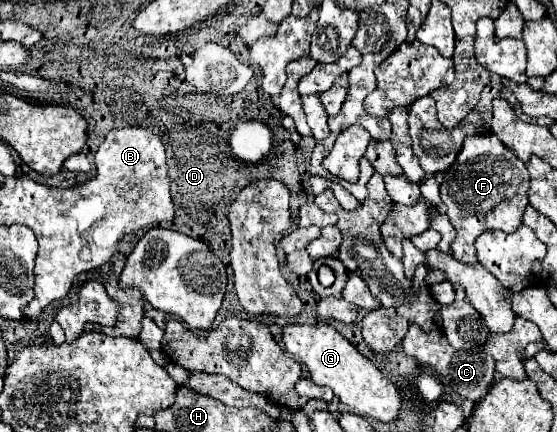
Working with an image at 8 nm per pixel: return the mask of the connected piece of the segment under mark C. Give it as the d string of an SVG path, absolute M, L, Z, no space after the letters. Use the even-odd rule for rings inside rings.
M411 325L407 335L403 337L403 349L409 357L415 357L421 363L431 365L441 379L463 399L477 401L487 395L489 387L493 385L493 375L495 375L495 359L491 355L485 355L485 351L457 351L449 345L445 335L441 331L431 331L425 333L419 325Z

